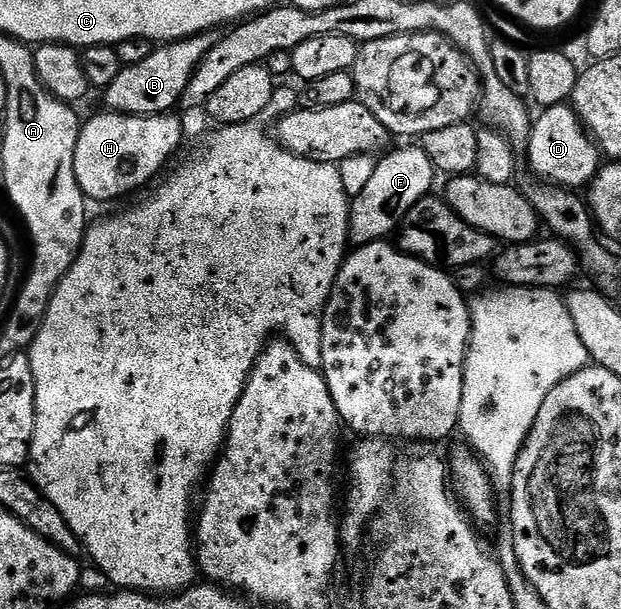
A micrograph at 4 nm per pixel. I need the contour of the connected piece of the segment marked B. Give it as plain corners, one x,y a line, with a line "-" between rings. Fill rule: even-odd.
217,31
201,32
192,38
173,40
170,44
155,47
155,52
148,53
135,64
127,63
120,74
116,74
116,82
104,89
105,107
129,116
161,116
174,110
174,107
177,109
184,90
188,90
188,82
192,82
192,74
219,38

